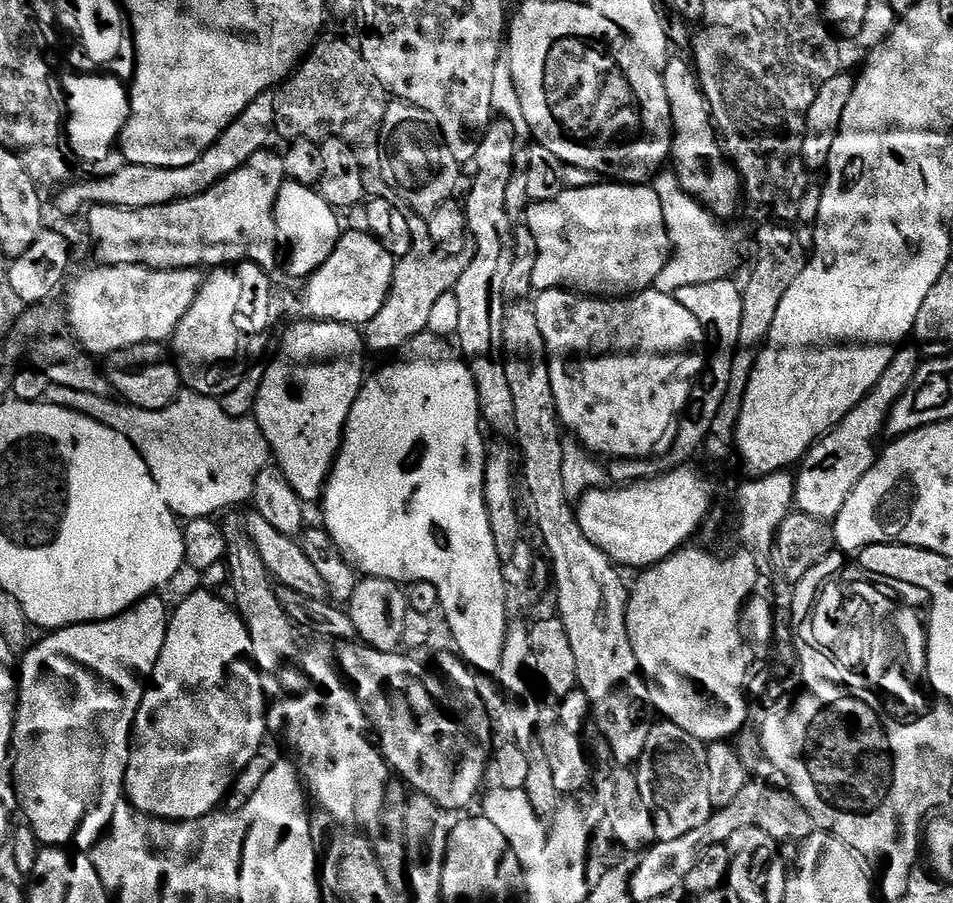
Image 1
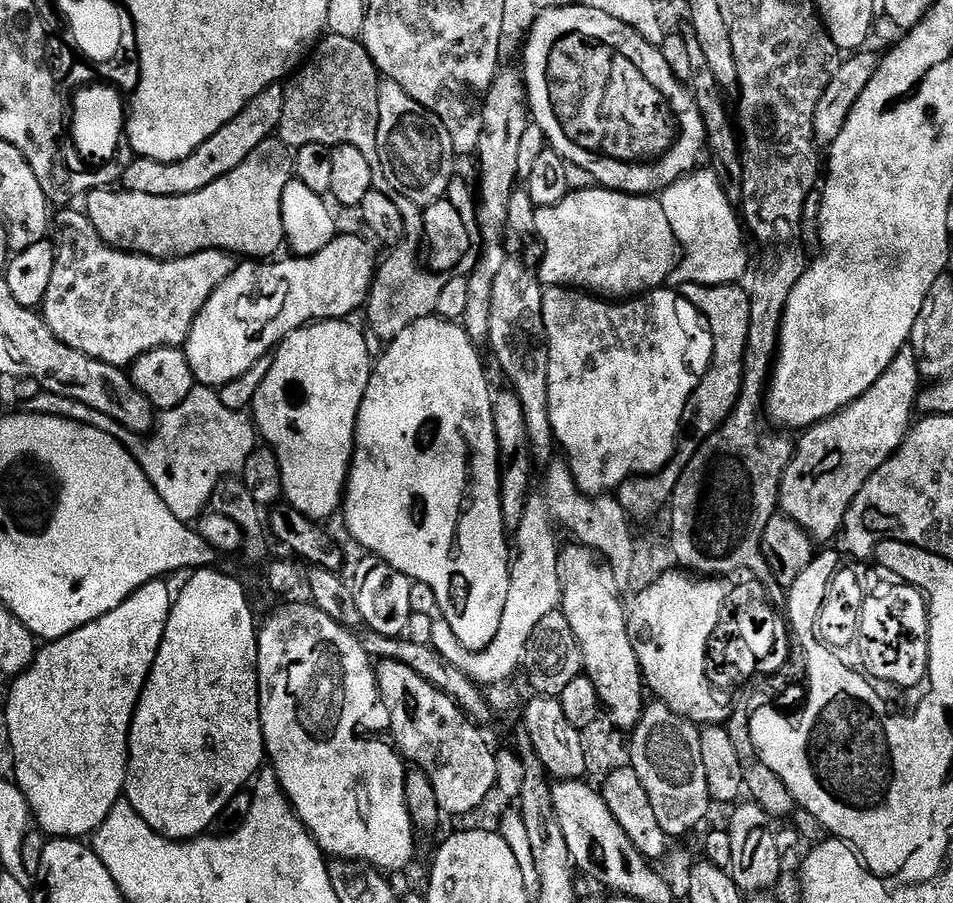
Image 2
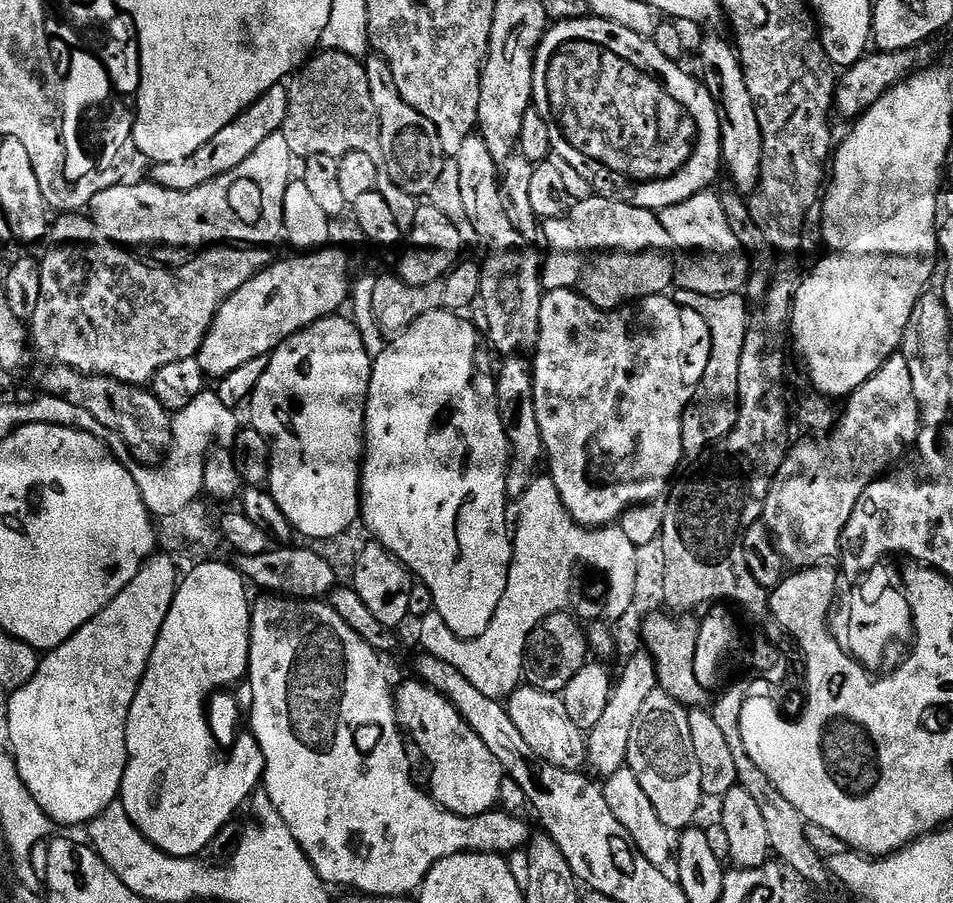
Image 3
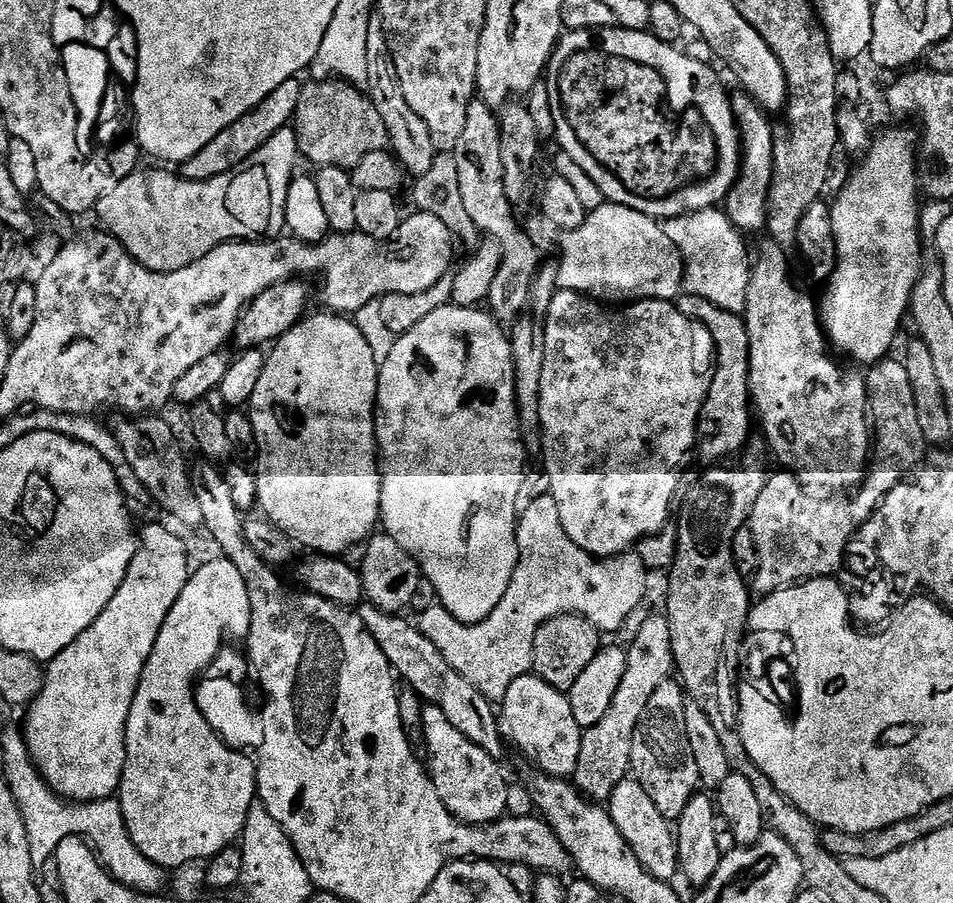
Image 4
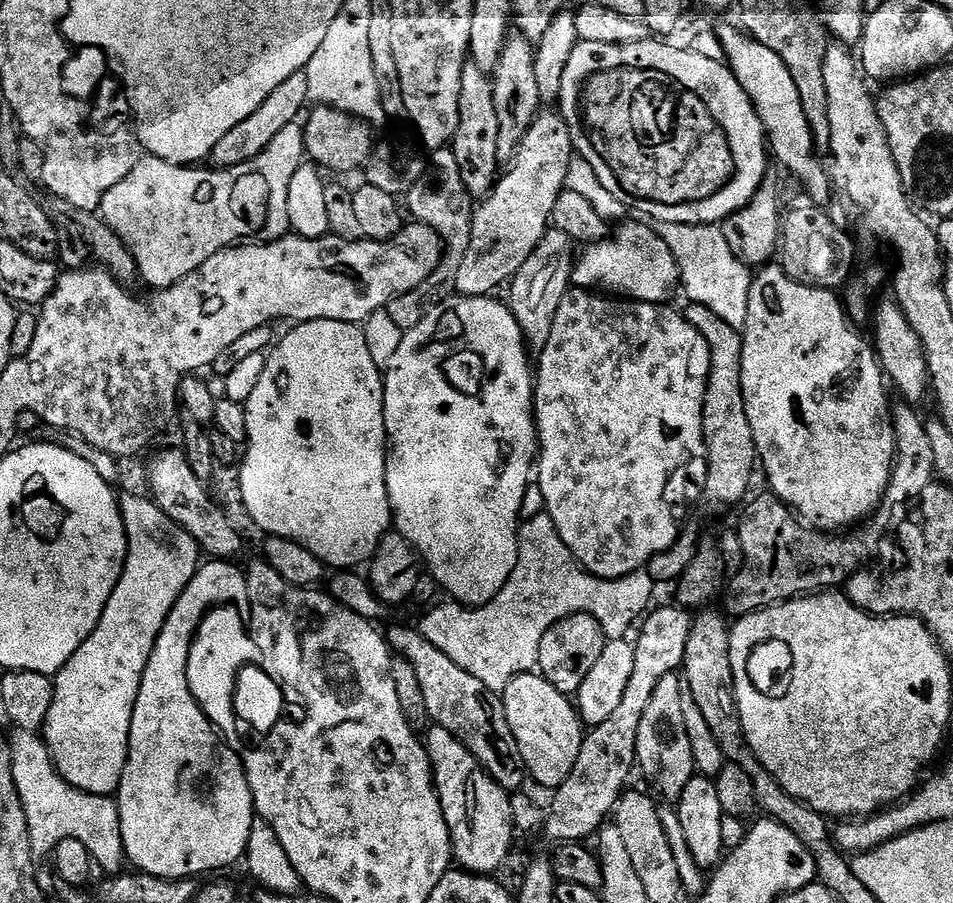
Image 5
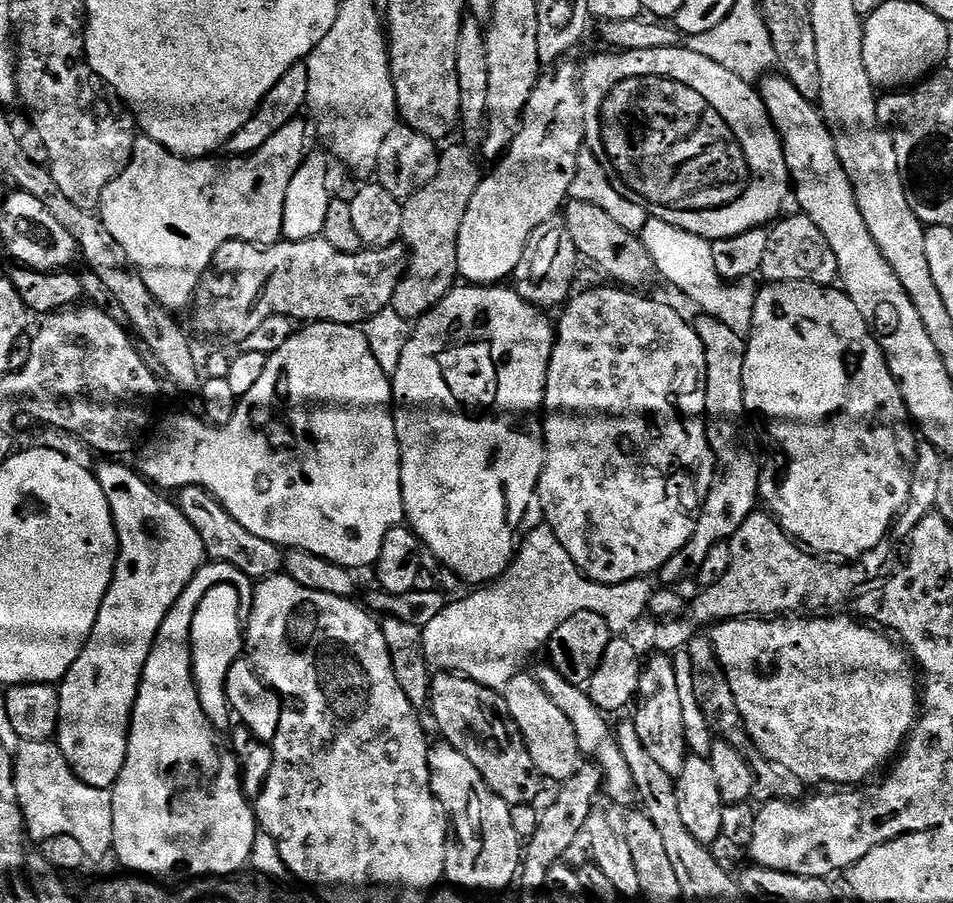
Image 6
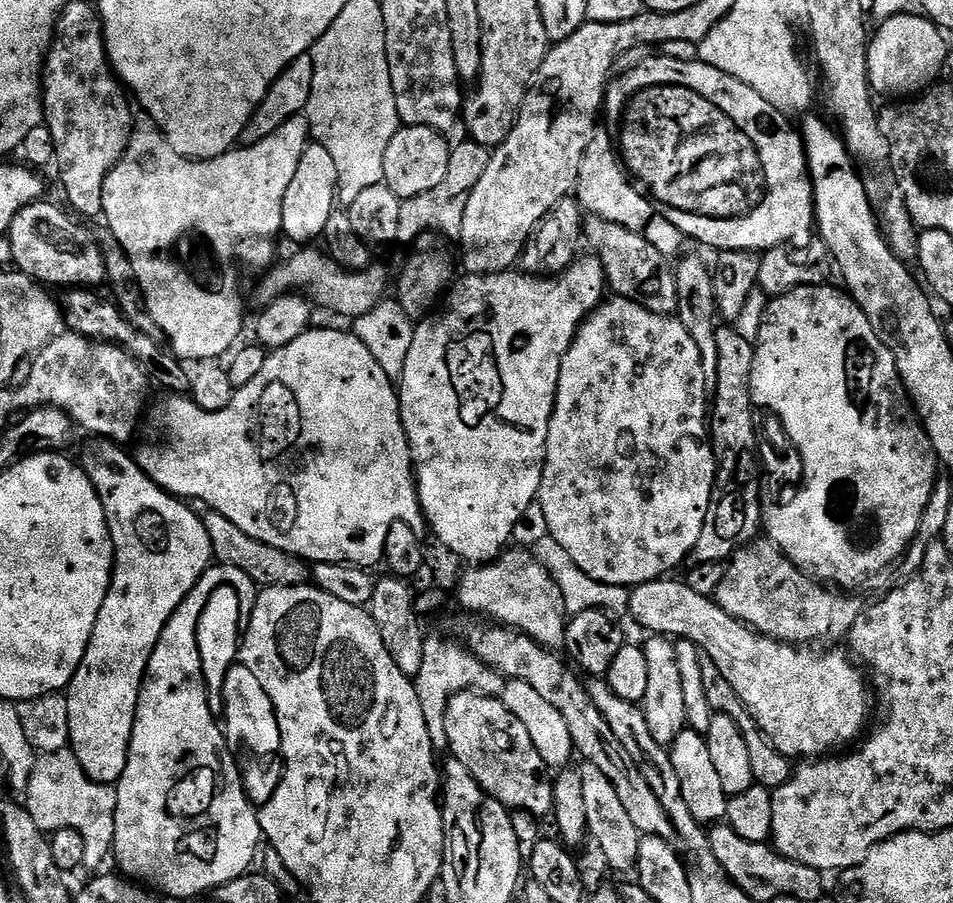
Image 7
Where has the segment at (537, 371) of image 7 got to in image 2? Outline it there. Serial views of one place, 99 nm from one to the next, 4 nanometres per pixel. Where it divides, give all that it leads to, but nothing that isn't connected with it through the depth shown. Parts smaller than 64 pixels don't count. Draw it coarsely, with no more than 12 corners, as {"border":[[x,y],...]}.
{"border":[[433,314],[375,361],[342,517],[468,652],[510,594],[493,389]]}

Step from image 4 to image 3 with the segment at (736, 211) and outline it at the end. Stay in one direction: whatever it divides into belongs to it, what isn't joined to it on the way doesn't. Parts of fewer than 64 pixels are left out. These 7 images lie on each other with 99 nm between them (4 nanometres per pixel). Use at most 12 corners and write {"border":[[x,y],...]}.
{"border":[[731,39],[701,42],[698,76],[720,111],[727,179],[760,185],[762,126]]}

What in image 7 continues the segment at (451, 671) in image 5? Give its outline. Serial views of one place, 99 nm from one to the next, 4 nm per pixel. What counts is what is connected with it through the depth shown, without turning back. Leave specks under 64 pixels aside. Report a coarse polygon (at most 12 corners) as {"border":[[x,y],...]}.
{"border":[[454,694],[443,724],[503,808],[544,818],[554,780],[503,699]]}

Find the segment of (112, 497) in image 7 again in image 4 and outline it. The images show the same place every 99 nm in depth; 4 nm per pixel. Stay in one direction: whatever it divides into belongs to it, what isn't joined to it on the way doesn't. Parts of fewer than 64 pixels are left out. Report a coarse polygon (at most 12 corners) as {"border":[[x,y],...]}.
{"border":[[139,529],[118,594],[47,661],[22,731],[69,802],[119,793],[126,722],[189,575]]}

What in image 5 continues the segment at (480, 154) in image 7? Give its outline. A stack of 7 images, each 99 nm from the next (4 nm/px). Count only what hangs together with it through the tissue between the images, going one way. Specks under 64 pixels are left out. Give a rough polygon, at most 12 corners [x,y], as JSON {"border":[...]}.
{"border":[[449,147],[407,193],[445,250],[422,286],[386,310],[405,333],[456,292],[476,204]]}

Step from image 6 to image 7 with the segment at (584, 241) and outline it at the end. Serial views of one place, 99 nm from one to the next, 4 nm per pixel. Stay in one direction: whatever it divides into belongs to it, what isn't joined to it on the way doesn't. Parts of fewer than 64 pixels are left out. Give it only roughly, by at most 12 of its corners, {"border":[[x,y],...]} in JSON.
{"border":[[589,215],[582,236],[615,295],[675,313],[673,265],[643,234]]}

